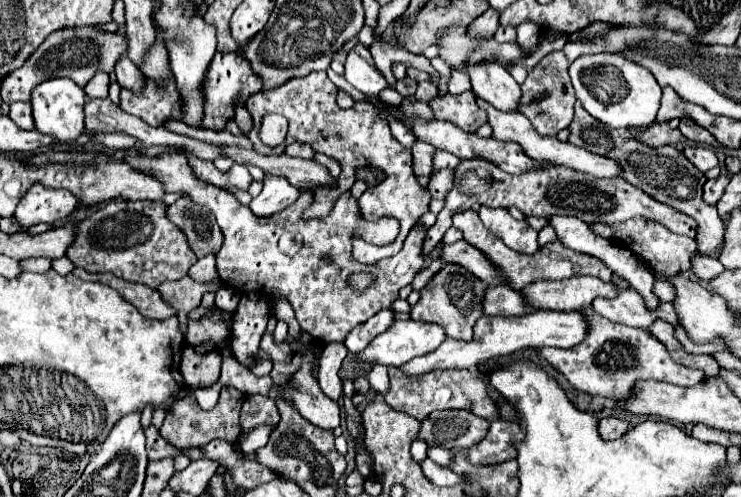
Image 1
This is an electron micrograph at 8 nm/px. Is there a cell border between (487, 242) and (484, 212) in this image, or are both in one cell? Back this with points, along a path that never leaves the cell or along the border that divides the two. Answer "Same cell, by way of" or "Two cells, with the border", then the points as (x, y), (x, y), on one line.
Two cells, with the border (479, 212), (482, 224), (491, 233), (497, 235), (507, 247), (513, 249), (514, 252), (532, 255), (540, 247)

